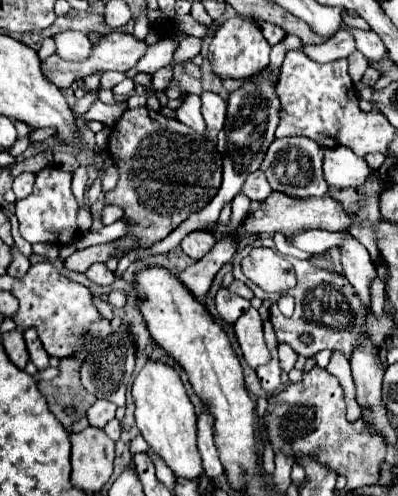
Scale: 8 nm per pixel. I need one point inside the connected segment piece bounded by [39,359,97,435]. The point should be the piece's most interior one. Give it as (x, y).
(66, 389)

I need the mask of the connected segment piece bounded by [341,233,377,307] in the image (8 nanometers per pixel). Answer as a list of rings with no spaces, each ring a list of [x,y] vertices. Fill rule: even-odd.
[[[349,233],[345,243],[341,245],[341,251],[343,251],[341,263],[345,269],[345,277],[355,287],[359,301],[365,307],[371,307],[371,283],[377,277],[375,263],[371,261],[367,249],[357,239],[349,237]]]

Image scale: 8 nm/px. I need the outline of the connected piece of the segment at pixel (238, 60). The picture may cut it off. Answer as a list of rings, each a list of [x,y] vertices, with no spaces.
[[[233,17],[227,19],[215,33],[211,45],[209,45],[209,61],[213,73],[225,81],[225,79],[249,79],[263,71],[269,65],[269,51],[271,45],[265,41],[261,35],[261,29],[253,19],[243,19],[243,17]]]

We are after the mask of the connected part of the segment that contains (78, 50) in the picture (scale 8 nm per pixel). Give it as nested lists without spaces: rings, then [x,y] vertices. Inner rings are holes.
[[[65,31],[55,35],[55,43],[57,43],[57,55],[65,61],[83,61],[91,55],[93,49],[87,35],[77,31]]]

